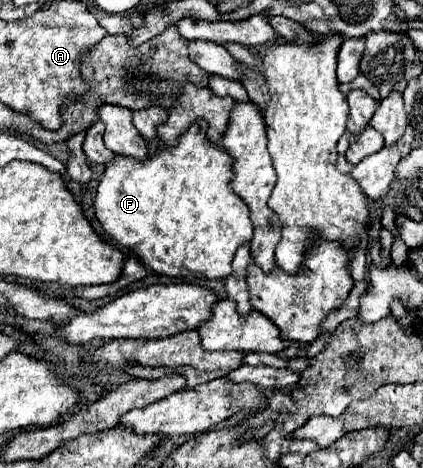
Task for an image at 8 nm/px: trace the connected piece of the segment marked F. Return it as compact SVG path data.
M197 119L177 145L161 147L145 161L115 155L107 163L103 179L97 187L95 211L103 229L121 245L129 247L151 271L185 279L225 279L231 275L231 261L241 243L253 235L245 201L229 187L233 179L233 159L217 143L207 139L205 119Z

